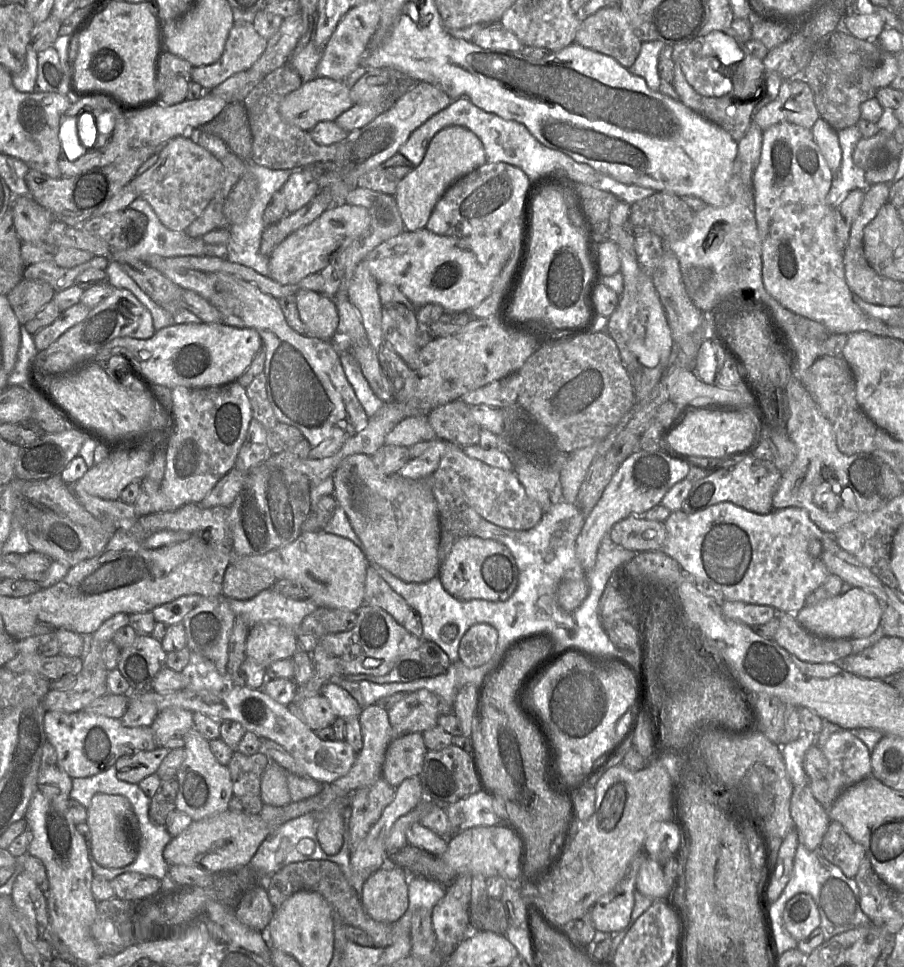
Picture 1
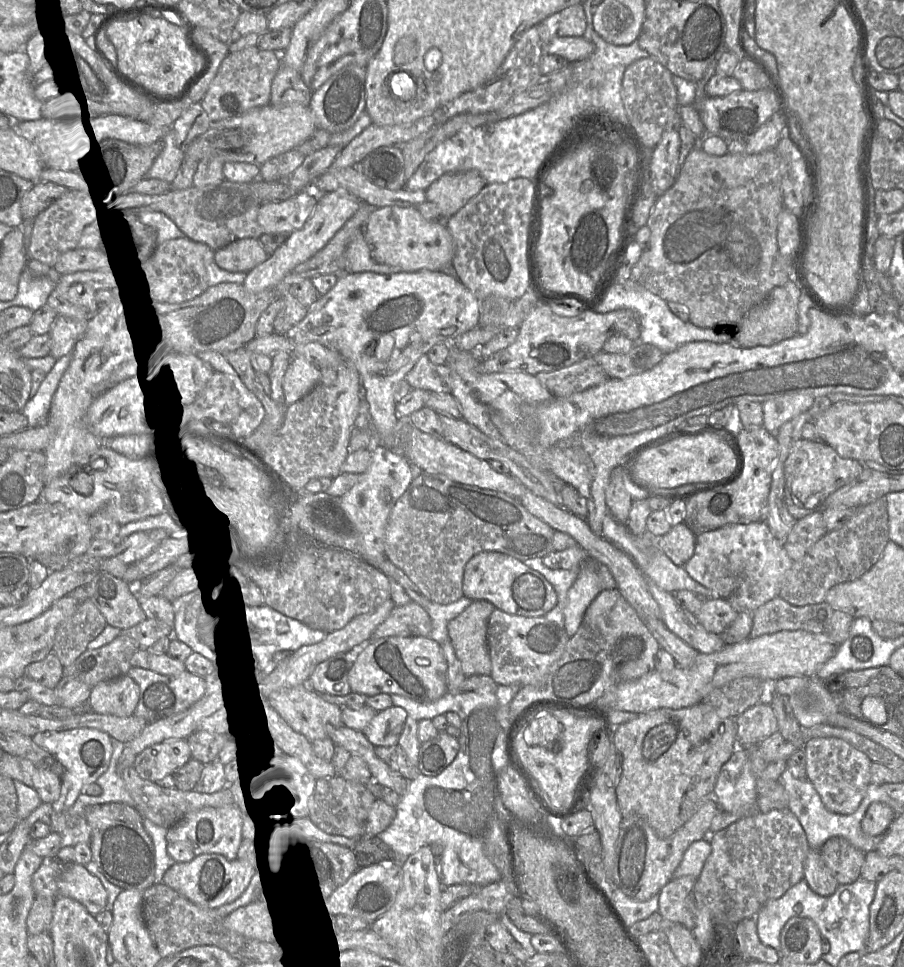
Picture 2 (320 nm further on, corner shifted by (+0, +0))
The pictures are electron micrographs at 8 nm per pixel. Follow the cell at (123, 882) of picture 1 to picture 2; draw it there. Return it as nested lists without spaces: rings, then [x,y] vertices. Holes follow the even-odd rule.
[[[56,856],[43,858],[39,868],[33,874],[32,887],[35,896],[51,898],[69,897],[80,902],[93,916],[106,909],[108,893],[100,880],[91,874],[82,864],[63,863]]]

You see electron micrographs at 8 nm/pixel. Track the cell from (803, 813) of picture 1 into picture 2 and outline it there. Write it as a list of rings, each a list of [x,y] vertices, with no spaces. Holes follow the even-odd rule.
[[[820,850],[807,854],[804,867],[804,879],[813,892],[820,896],[831,896],[838,887],[838,882],[824,863]]]

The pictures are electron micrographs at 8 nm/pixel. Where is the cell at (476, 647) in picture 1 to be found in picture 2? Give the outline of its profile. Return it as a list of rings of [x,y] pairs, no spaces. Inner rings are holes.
[[[495,608],[487,623],[487,648],[491,660],[490,677],[504,686],[541,686],[551,665],[560,658],[569,637],[563,628],[545,617],[523,617]]]

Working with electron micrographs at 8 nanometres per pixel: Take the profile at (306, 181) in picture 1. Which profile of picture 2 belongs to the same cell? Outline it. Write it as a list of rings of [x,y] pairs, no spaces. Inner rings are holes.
[[[301,191],[292,198],[262,204],[257,219],[263,233],[289,235],[300,229],[312,215],[317,203],[317,194],[311,192]]]

